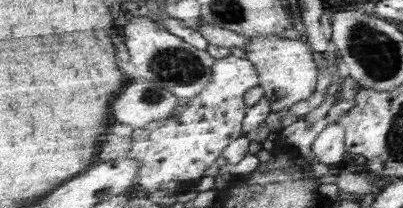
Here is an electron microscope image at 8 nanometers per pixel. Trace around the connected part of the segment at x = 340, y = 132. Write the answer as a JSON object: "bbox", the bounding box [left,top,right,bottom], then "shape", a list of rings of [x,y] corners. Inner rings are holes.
{"bbox":[311,122,345,166],"shape":[[[339,122],[325,128],[311,145],[311,155],[314,156],[314,160],[327,166],[341,162],[345,152],[345,128]]]}

